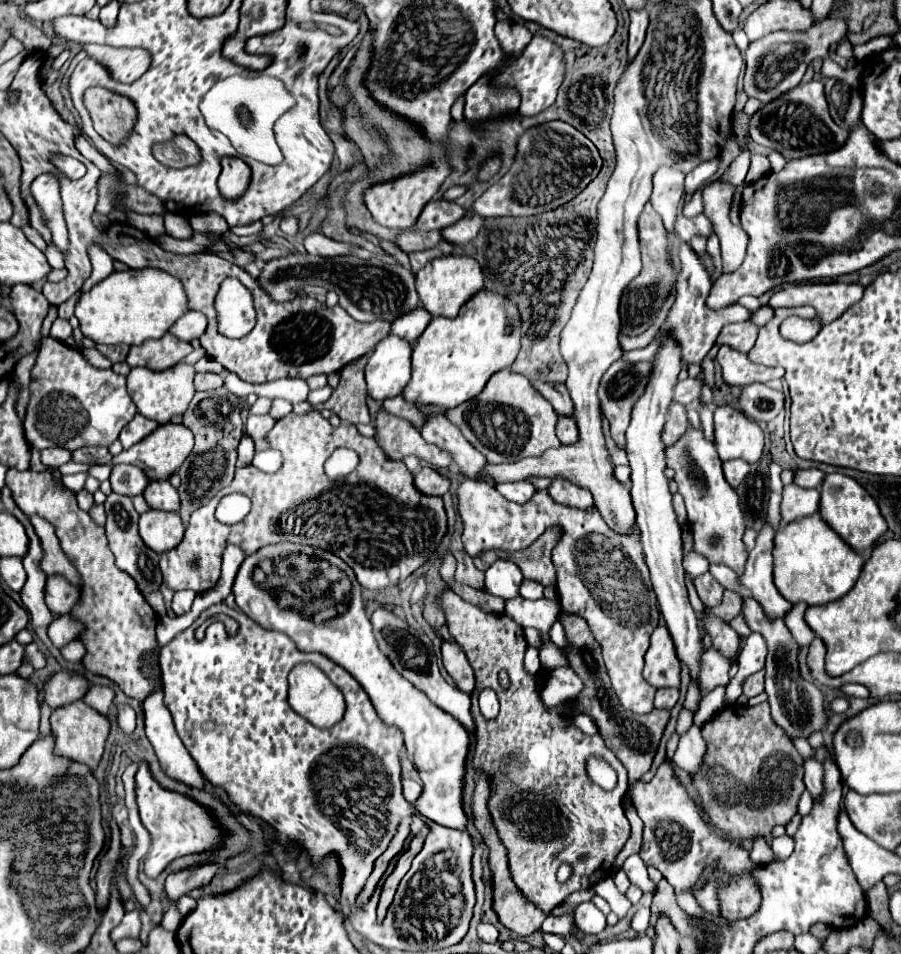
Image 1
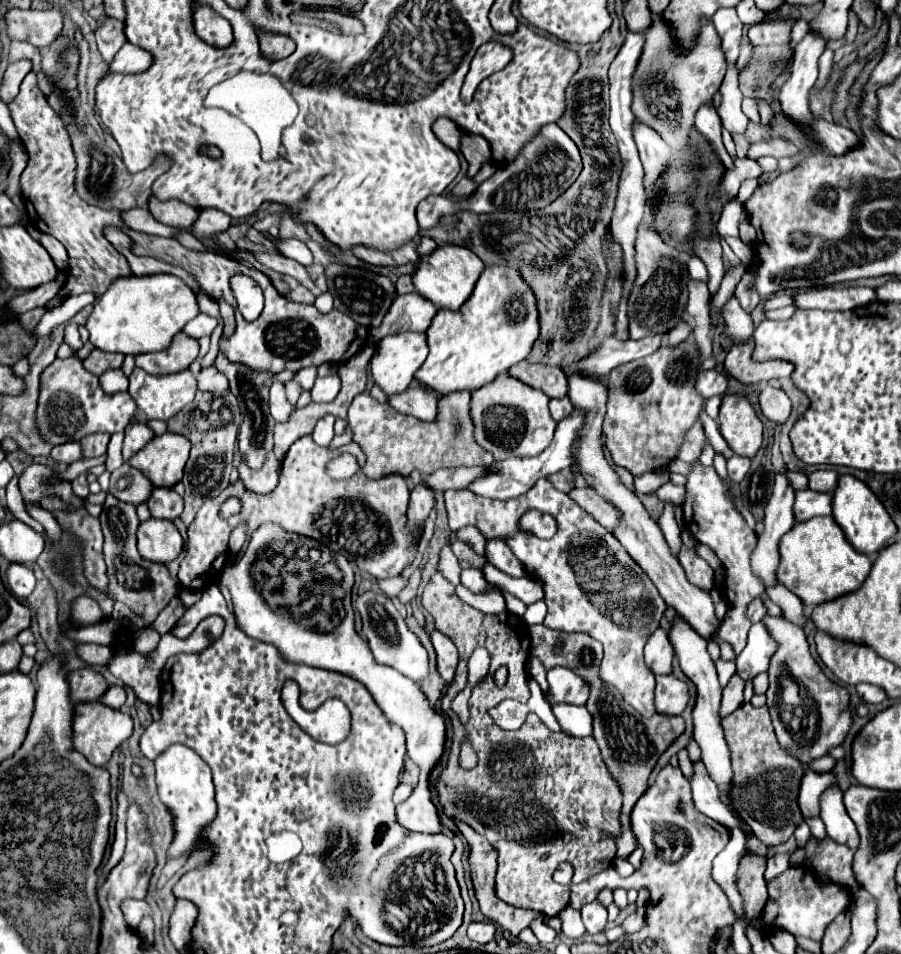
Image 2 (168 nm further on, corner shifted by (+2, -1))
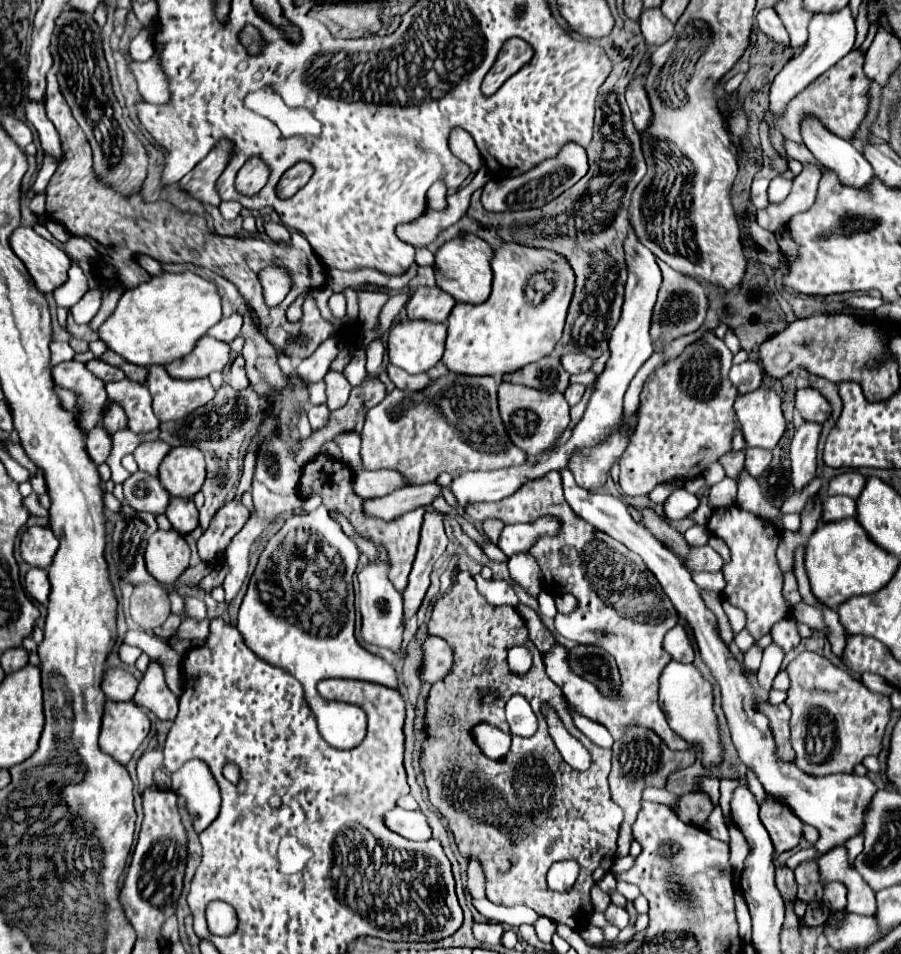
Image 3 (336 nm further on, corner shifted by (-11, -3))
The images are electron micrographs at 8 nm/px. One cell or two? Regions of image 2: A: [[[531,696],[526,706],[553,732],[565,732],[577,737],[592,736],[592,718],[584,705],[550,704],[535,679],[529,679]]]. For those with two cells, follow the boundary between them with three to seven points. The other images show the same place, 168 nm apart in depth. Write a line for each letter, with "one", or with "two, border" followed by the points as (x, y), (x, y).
A: two, border (550, 704), (549, 708), (563, 731)

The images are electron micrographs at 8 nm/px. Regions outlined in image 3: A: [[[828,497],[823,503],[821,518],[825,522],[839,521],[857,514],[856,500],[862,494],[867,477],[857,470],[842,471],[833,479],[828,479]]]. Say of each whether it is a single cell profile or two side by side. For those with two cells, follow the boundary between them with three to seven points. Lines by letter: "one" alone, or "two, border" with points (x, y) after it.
A: two, border (828, 496), (840, 494), (851, 496), (855, 500)

